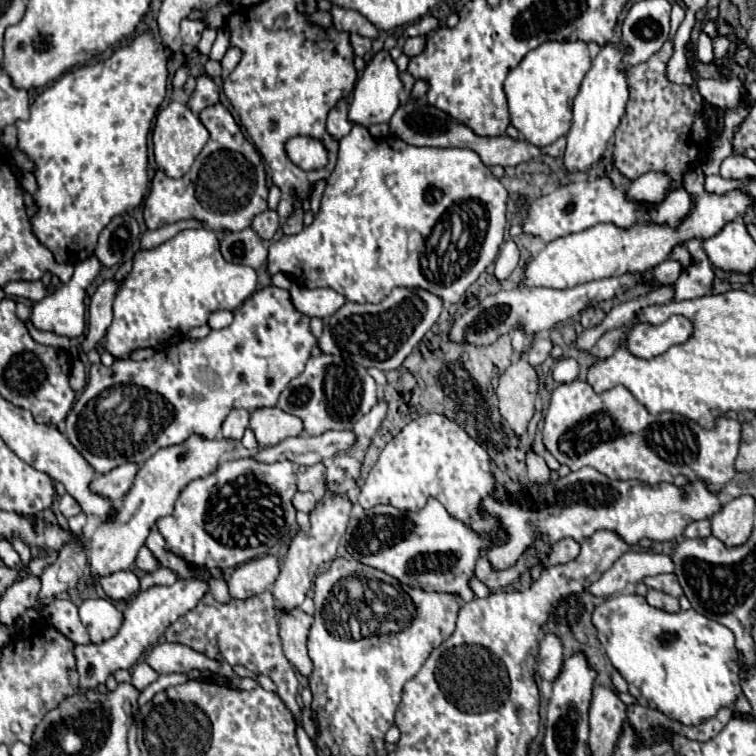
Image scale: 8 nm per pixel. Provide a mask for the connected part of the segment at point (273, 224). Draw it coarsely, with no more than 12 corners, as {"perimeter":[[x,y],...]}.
{"perimeter":[[263,211],[251,227],[263,241],[271,241],[279,229],[277,211]]}

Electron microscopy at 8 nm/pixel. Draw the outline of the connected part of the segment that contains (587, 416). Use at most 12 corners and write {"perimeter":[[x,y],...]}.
{"perimeter":[[623,385],[553,391],[543,443],[571,471],[735,475],[741,423],[651,415]]}

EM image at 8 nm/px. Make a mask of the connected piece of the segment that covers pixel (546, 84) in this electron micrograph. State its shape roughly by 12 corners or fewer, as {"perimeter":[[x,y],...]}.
{"perimeter":[[547,41],[509,71],[511,125],[567,135],[591,69],[585,43]]}

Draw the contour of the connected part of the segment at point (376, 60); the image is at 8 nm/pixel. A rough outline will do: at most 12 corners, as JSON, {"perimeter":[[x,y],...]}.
{"perimeter":[[381,49],[355,85],[349,119],[387,123],[403,83]]}

